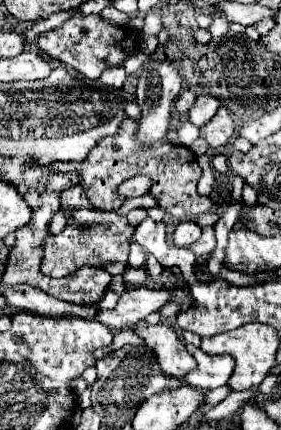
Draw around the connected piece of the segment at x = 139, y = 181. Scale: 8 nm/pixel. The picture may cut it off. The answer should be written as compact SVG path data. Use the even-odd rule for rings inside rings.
M135 176L135 178L131 178L129 182L125 180L125 182L121 184L121 188L123 188L123 190L137 190L137 196L143 196L143 194L151 188L151 180L145 178L145 176Z

